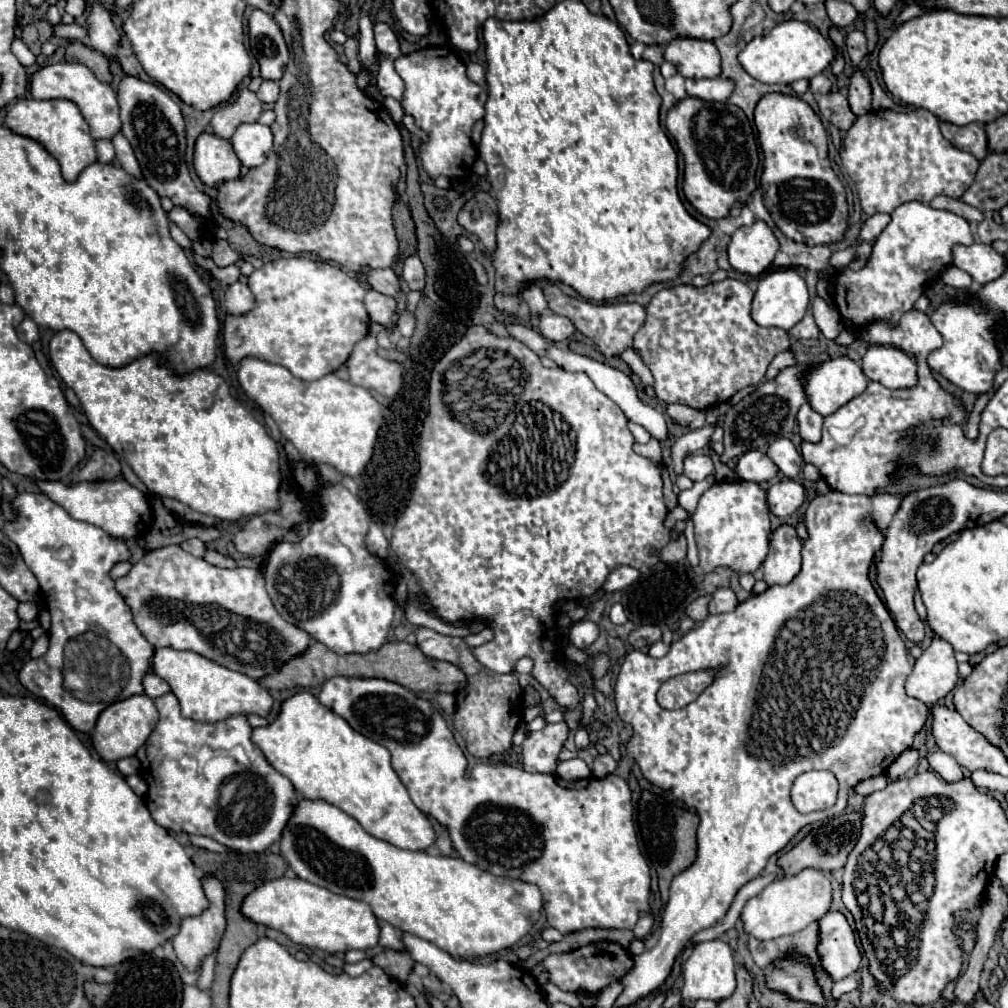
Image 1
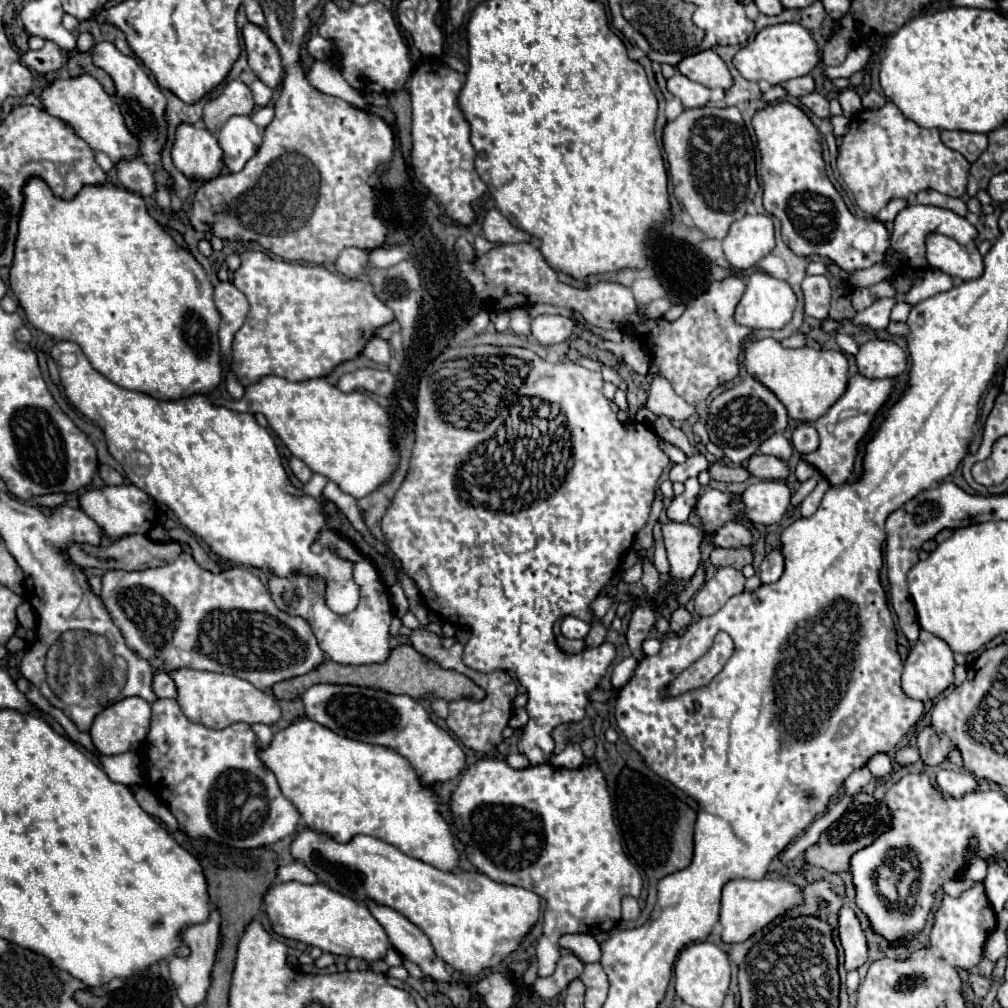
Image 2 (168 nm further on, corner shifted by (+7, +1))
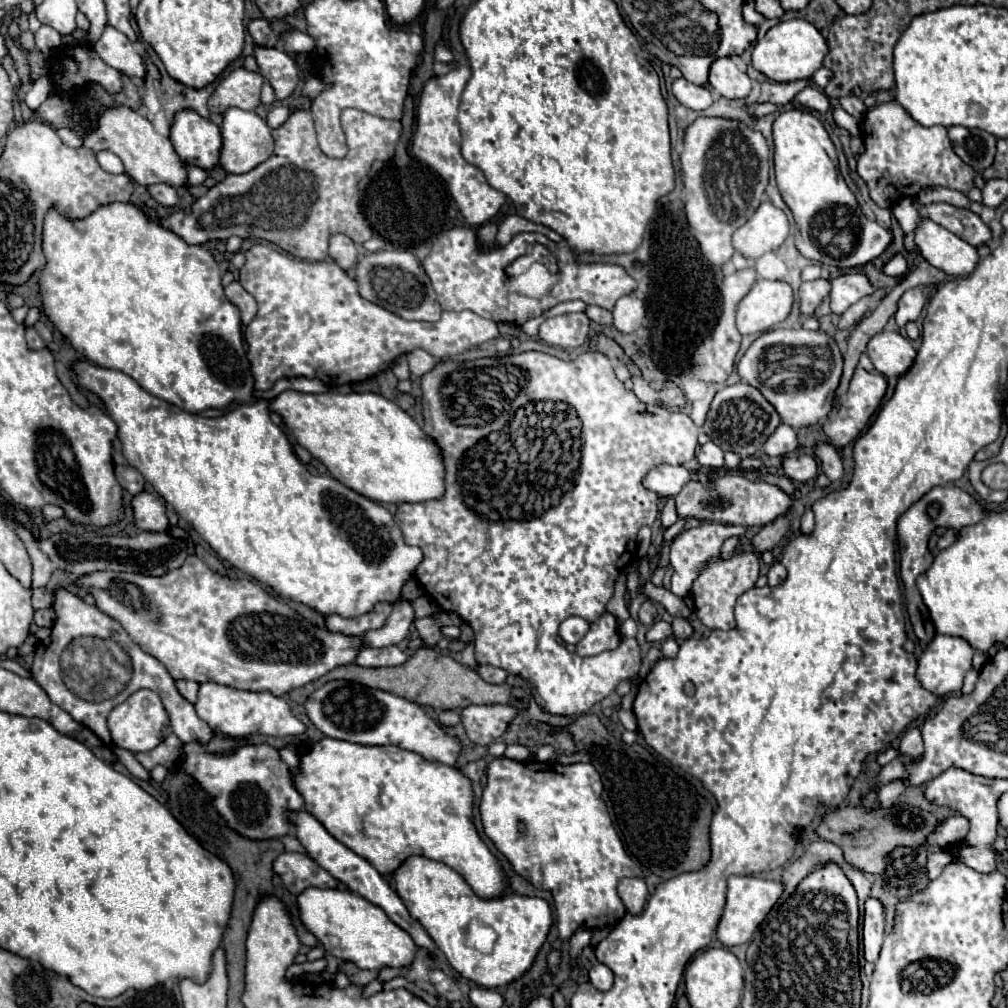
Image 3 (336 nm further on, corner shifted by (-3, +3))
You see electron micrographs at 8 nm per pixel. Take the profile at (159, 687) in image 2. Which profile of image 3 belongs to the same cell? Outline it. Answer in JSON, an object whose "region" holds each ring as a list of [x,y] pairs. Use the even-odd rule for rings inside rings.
{"region":[[[178,680],[176,686],[178,686],[178,692],[180,692],[188,702],[192,702],[192,704],[196,702],[196,698],[198,698],[198,688],[200,688],[198,682],[192,682],[192,680]]]}

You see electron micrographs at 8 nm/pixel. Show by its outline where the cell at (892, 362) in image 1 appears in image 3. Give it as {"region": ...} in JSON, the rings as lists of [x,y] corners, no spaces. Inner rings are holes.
{"region":[[[880,332],[870,338],[866,354],[880,374],[886,378],[902,376],[916,358],[916,350],[908,338],[898,332]]]}

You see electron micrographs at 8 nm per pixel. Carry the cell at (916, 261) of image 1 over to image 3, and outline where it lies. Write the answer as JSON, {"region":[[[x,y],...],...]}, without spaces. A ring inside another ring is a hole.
{"region":[[[930,204],[922,208],[920,216],[930,218],[968,242],[970,246],[982,246],[992,238],[992,232],[988,224],[982,222],[982,218],[966,208],[954,208],[952,204]]]}

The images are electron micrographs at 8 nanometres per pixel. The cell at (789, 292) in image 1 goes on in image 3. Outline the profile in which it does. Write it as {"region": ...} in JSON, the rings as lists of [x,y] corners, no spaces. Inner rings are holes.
{"region":[[[756,280],[736,306],[736,328],[742,336],[768,332],[790,314],[794,296],[786,282]]]}

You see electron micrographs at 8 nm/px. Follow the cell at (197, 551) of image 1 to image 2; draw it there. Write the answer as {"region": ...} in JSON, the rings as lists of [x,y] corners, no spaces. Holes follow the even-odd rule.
{"region":[[[142,534],[124,536],[108,546],[90,546],[90,544],[70,544],[70,558],[80,568],[102,568],[102,570],[146,570],[154,566],[164,566],[174,562],[182,554],[182,546],[178,542],[152,542]]]}

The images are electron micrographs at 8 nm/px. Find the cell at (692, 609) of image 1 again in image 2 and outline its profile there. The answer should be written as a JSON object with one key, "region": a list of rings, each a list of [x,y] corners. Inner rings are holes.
{"region":[[[680,606],[678,610],[674,610],[674,612],[672,612],[670,628],[672,628],[672,632],[682,632],[690,622],[692,622],[692,614],[690,614],[684,606]]]}

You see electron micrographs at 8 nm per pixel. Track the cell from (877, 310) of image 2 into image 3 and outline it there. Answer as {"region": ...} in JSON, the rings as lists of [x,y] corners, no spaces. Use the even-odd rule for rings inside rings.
{"region":[[[920,286],[920,288],[912,288],[908,290],[896,310],[896,324],[900,328],[904,328],[908,322],[916,322],[924,304],[926,304],[926,294],[930,292],[930,286]]]}

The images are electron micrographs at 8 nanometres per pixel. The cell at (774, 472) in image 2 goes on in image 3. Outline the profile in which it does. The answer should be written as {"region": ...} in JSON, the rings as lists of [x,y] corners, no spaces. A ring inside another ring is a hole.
{"region":[[[792,456],[782,462],[784,472],[790,480],[808,482],[818,474],[818,462],[814,456]]]}

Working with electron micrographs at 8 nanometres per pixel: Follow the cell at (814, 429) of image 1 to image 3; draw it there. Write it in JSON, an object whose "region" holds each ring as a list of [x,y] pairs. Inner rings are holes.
{"region":[[[818,444],[816,446],[816,456],[820,460],[820,466],[824,470],[824,474],[834,482],[834,480],[840,480],[844,470],[842,470],[842,460],[840,456],[836,454],[836,450],[828,444]]]}

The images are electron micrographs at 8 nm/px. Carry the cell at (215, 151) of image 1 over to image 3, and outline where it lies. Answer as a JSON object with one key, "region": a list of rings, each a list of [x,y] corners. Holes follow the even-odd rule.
{"region":[[[176,112],[170,128],[170,140],[178,156],[188,166],[200,166],[204,170],[210,170],[218,164],[222,146],[220,128],[214,122],[202,118],[198,112]]]}

